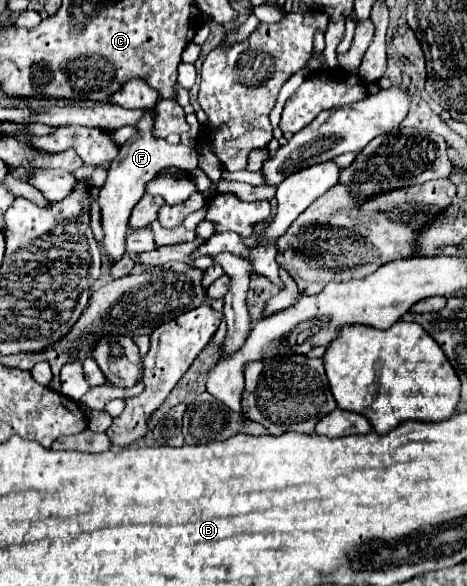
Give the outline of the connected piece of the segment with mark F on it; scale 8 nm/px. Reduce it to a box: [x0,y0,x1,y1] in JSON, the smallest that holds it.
[99,109,197,265]

